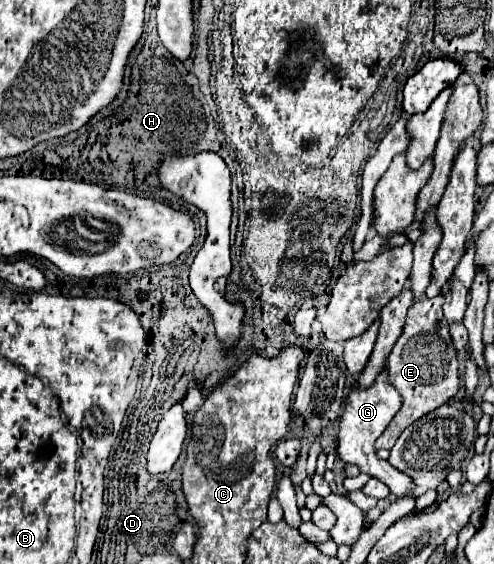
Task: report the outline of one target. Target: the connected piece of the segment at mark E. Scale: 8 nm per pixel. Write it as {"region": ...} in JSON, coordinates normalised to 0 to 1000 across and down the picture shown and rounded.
{"region":[[[879,525],[838,535],[826,550],[818,589],[785,631],[785,677],[810,695],[814,720],[794,741],[794,752],[785,752],[785,759],[761,780],[761,798],[789,798],[806,773],[838,745],[850,745],[866,730],[903,716],[927,695],[927,638],[907,589],[907,574],[895,557],[895,539],[899,525]]]}

